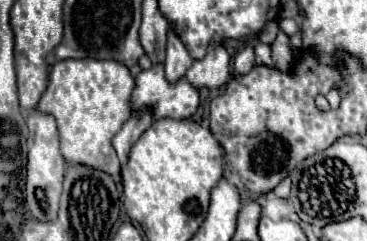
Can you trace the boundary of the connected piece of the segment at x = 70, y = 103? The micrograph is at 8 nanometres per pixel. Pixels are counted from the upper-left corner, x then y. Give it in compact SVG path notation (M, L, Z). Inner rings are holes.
M62 60L52 66L50 82L46 92L42 94L38 102L38 112L52 114L58 122L60 132L60 144L62 144L62 156L68 164L84 164L88 168L102 170L110 174L112 178L120 176L120 162L116 158L116 152L112 148L112 138L122 128L122 124L130 118L130 92L134 88L134 78L130 76L128 68L114 62L114 60Z

